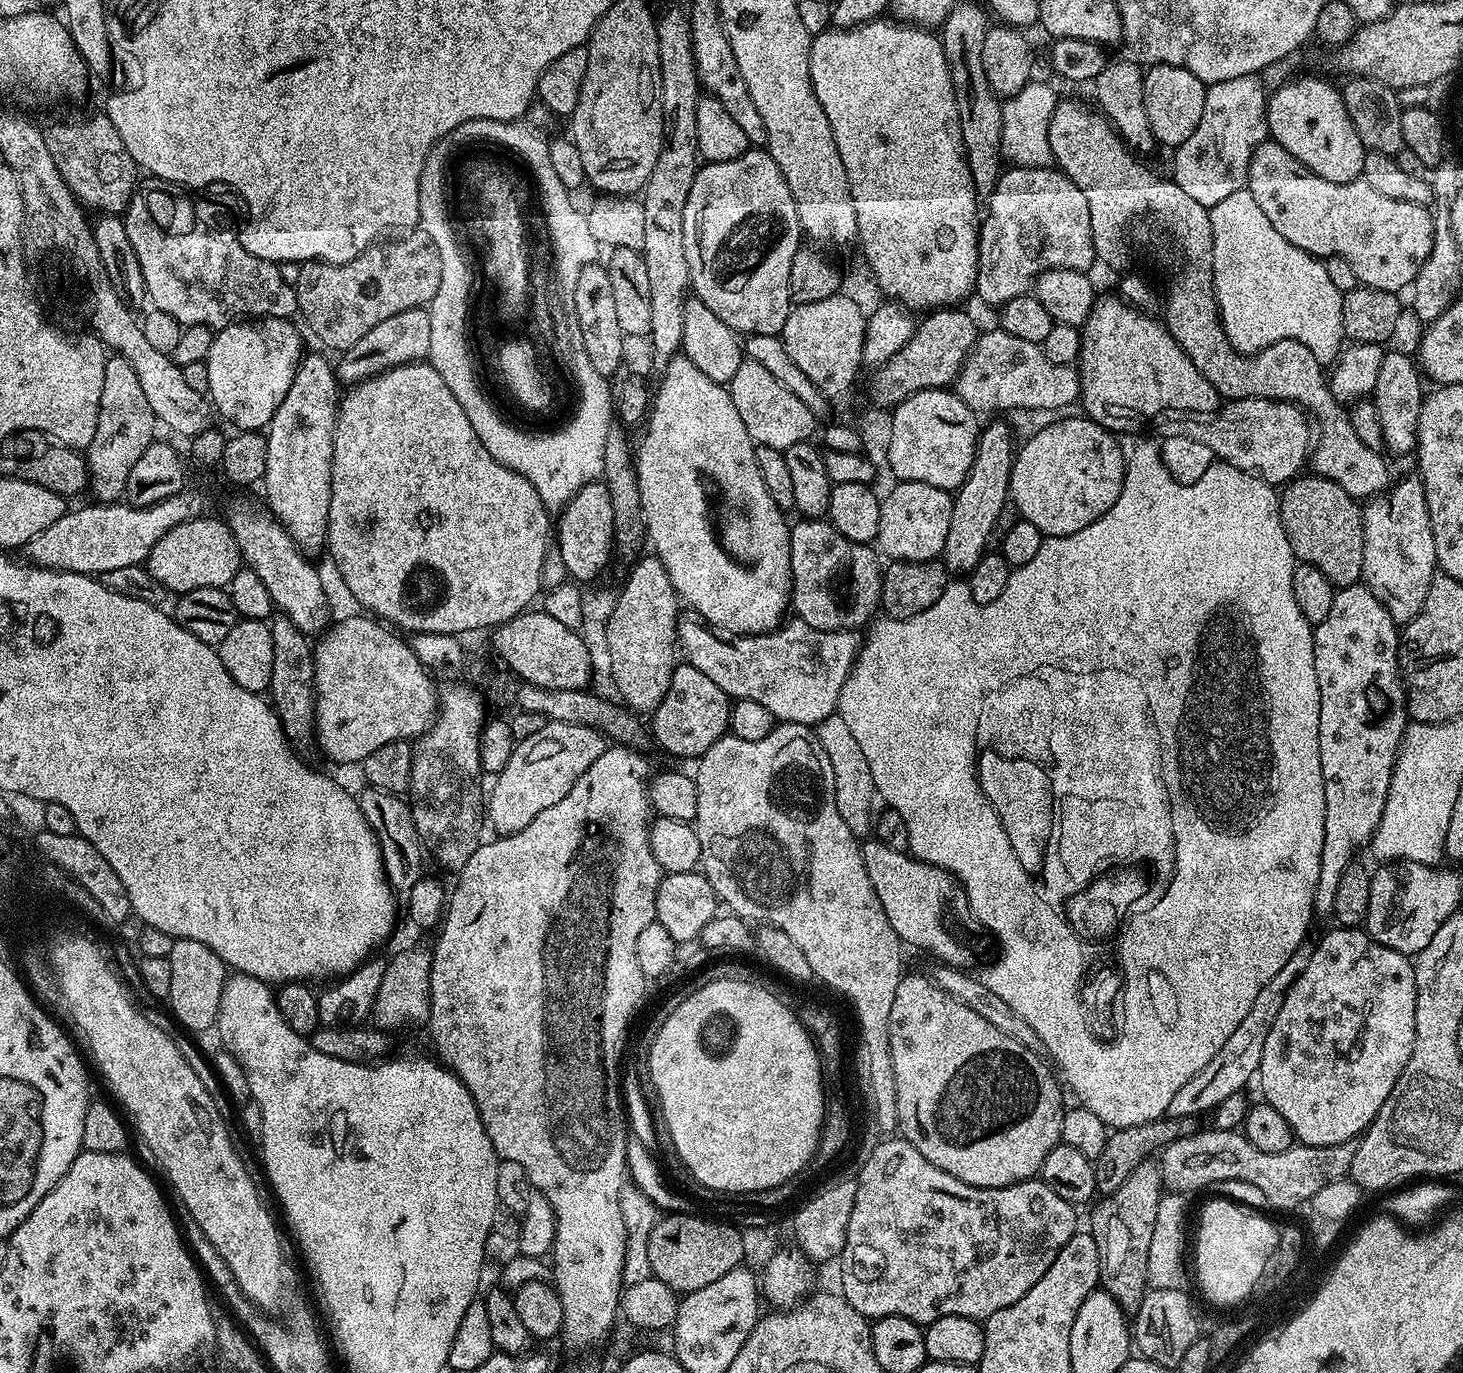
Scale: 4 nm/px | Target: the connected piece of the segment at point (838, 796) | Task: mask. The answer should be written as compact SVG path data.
M838 712L832 713L820 725L817 725L816 733L819 741L822 742L823 749L826 750L834 767L835 778L835 800L838 802L838 810L842 815L842 820L849 826L851 832L858 838L865 837L873 827L874 811L872 808L876 803L875 788L873 786L873 775L870 774L870 766L867 765L866 758L863 757L862 746L855 741L854 734L850 731L850 726L841 718Z

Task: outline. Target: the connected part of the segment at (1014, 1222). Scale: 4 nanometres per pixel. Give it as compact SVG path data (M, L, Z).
M884 1138L884 1141L865 1158L864 1165L860 1168L860 1176L855 1177L854 1211L850 1214L850 1226L846 1230L844 1249L838 1257L841 1288L839 1291L847 1304L858 1310L858 1314L869 1318L901 1316L910 1318L921 1326L933 1324L938 1318L947 1316L961 1316L983 1322L990 1314L998 1310L1006 1310L1006 1306L1018 1302L1018 1298L1022 1298L1022 1294L1026 1294L1026 1290L1030 1290L1030 1286L1034 1286L1034 1282L1038 1282L1038 1278L1042 1278L1042 1274L1050 1270L1050 1262L1058 1258L1058 1250L1062 1250L1062 1246L1066 1246L1066 1242L1070 1242L1072 1235L1078 1231L1077 1209L1070 1202L1066 1202L1066 1198L1058 1198L1058 1194L1054 1194L1054 1190L1050 1190L1050 1186L1046 1186L1039 1178L1023 1180L1005 1188L970 1186L946 1174L946 1170L938 1170L938 1166L926 1162L926 1158L922 1158L922 1154L918 1154L916 1147L908 1140L892 1139L896 1138Z

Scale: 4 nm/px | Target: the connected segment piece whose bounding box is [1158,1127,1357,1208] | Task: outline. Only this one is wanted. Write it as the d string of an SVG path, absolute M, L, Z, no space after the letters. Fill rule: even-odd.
M1213 1127L1210 1132L1201 1130L1189 1136L1179 1136L1173 1144L1167 1144L1159 1153L1160 1179L1165 1189L1176 1194L1189 1194L1204 1188L1207 1184L1220 1184L1223 1180L1241 1180L1252 1188L1257 1188L1268 1199L1272 1208L1296 1208L1299 1204L1307 1205L1322 1186L1330 1186L1330 1182L1338 1182L1348 1176L1350 1162L1354 1162L1356 1140L1347 1140L1334 1146L1310 1146L1299 1142L1291 1148L1282 1150L1282 1154L1266 1154L1258 1150L1245 1138L1243 1131L1228 1131Z

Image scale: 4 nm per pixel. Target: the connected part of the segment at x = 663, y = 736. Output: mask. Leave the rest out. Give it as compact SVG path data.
M687 662L677 663L674 674L670 678L670 690L666 690L666 698L657 706L656 711L651 713L652 728L650 724L650 736L656 739L656 744L664 752L669 752L672 756L699 756L714 742L718 742L729 731L728 719L732 713L733 701L724 693L722 686L717 686L702 674L693 664Z

